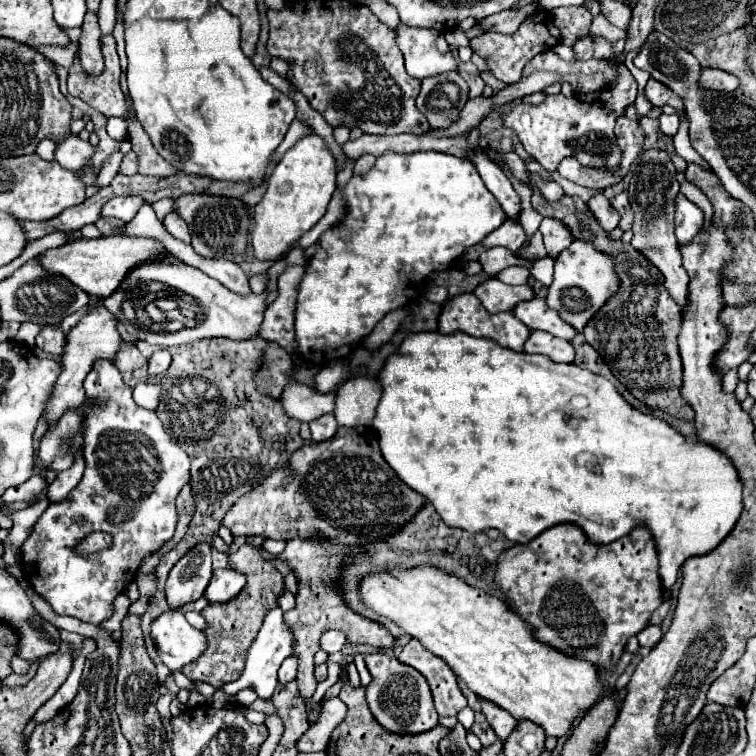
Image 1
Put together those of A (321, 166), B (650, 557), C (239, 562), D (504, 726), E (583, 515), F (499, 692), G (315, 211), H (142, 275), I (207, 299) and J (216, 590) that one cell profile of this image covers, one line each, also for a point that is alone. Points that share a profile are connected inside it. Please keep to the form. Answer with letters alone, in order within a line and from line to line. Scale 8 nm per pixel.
A G
B
C
D
E
F
H I
J

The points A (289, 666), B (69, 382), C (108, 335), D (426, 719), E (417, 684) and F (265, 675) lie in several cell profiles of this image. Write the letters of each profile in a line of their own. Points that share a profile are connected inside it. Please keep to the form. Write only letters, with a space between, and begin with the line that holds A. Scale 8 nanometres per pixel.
A
B C
D E
F

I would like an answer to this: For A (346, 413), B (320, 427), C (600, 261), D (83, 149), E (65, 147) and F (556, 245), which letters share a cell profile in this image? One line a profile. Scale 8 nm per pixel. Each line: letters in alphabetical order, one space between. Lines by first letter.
A
B
C
D E
F

